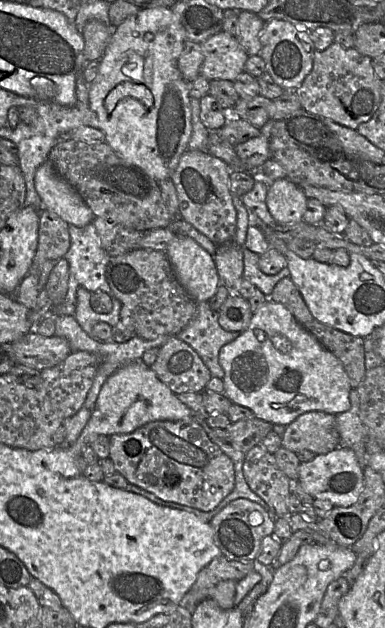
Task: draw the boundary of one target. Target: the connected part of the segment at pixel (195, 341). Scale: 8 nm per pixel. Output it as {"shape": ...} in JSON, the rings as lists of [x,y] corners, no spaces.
{"shape":[[[202,301],[197,303],[190,323],[175,336],[198,353],[212,377],[222,379],[224,370],[219,363],[219,351],[224,345],[235,340],[241,332],[224,330],[218,322],[218,312],[211,309],[208,301]]]}

